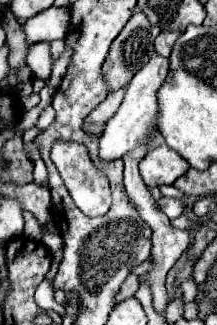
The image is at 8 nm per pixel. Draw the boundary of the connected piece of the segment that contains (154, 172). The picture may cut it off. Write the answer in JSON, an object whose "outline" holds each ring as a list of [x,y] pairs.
{"outline":[[[166,144],[150,150],[140,160],[140,174],[146,186],[174,184],[182,174],[186,174],[188,168],[190,168],[188,162]]]}

